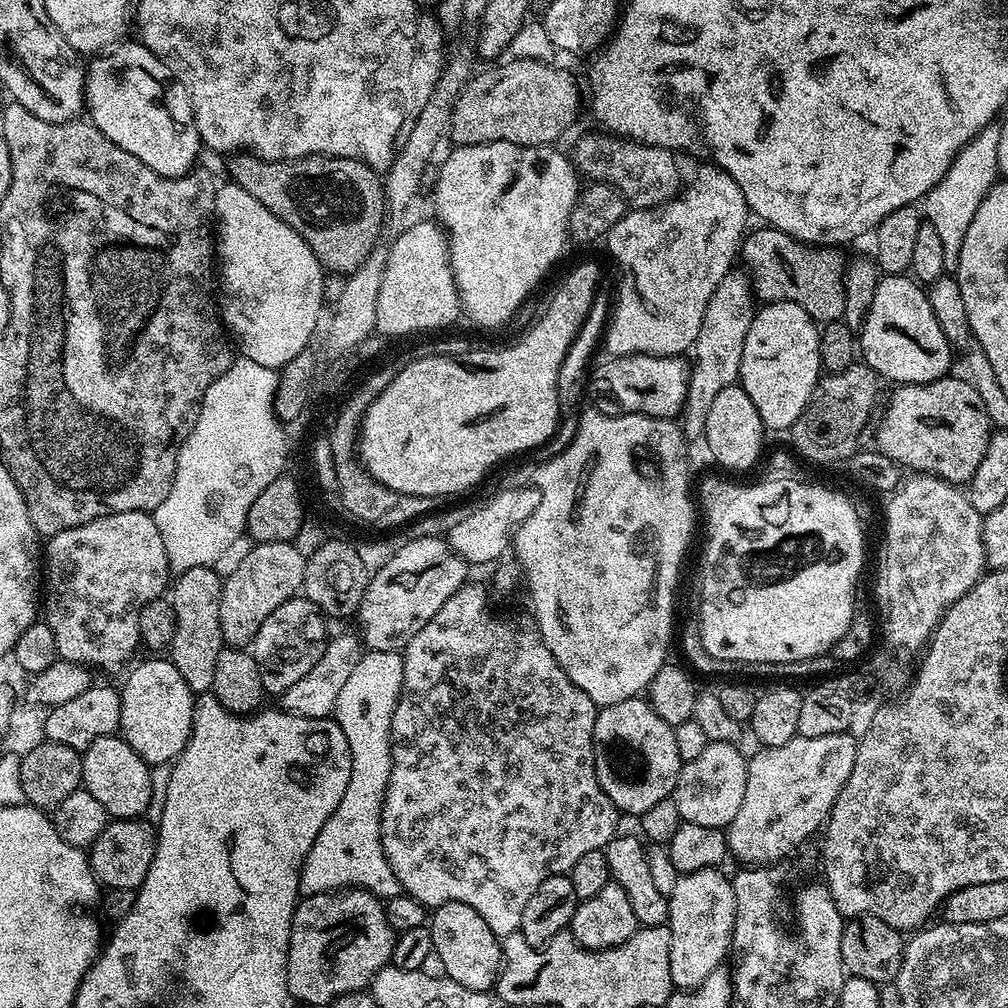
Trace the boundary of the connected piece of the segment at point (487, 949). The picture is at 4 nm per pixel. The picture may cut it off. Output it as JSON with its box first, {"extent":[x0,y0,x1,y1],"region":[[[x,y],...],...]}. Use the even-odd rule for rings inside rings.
{"extent":[431,902,502,992],"region":[[[446,902],[431,913],[432,950],[442,958],[446,965],[446,976],[458,986],[467,986],[469,990],[488,992],[495,989],[496,977],[502,967],[501,937],[486,926],[486,918],[474,910],[474,906],[466,906],[462,902]]]}

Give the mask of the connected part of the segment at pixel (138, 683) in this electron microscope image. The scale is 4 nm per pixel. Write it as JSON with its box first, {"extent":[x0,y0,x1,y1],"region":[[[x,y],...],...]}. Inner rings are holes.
{"extent":[119,658,194,764],"region":[[[148,658],[124,680],[120,693],[119,735],[146,761],[154,764],[172,764],[184,751],[192,733],[194,693],[186,686],[182,674],[168,658]]]}

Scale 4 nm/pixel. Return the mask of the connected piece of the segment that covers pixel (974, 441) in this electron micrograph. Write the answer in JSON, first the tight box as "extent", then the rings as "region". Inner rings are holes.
{"extent":[875,374,994,486],"region":[[[949,374],[929,384],[899,385],[876,428],[875,447],[901,469],[964,486],[986,454],[994,425],[974,386],[954,377]]]}

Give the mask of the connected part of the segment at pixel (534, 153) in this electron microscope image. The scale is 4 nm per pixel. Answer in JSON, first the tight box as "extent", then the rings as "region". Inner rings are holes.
{"extent":[436,142,582,328],"region":[[[490,142],[489,144],[461,144],[451,150],[453,152],[445,158],[444,165],[436,176],[436,214],[438,216],[436,218],[447,234],[452,276],[455,278],[456,289],[460,291],[463,315],[484,328],[498,328],[513,318],[528,294],[537,286],[551,264],[559,258],[564,243],[569,243],[568,219],[572,213],[572,207],[576,205],[576,197],[582,191],[582,184],[579,184],[581,181],[569,157],[565,153],[563,156],[562,153],[555,152],[557,149],[552,146],[531,148],[514,142]]]}

